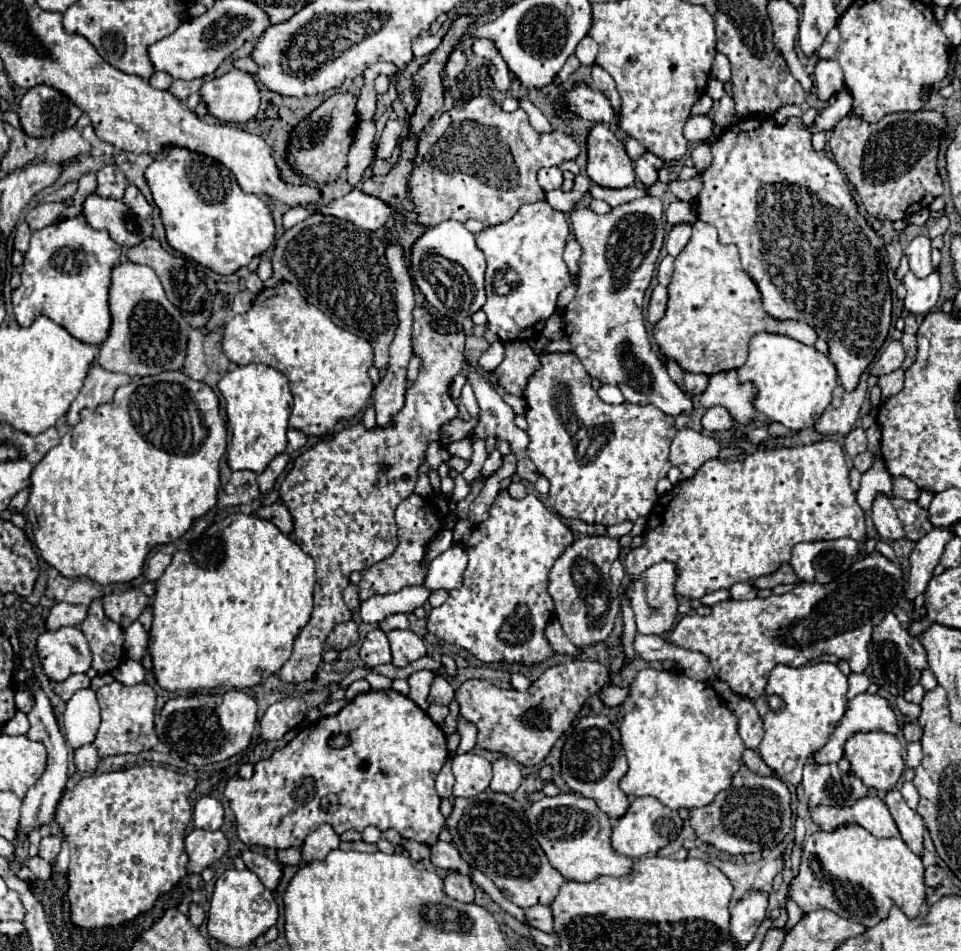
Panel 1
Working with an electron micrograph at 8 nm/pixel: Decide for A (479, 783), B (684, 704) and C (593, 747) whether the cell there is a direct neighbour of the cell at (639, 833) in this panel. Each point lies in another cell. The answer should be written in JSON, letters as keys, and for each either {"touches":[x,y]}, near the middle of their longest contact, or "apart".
{"A":"apart","B":{"touches":[657,799]},"C":{"touches":[625,812]}}

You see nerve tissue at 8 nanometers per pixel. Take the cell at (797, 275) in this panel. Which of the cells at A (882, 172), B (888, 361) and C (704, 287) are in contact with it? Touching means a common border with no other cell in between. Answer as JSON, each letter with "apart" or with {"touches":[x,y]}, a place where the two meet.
{"A":{"touches":[844,174]},"B":{"touches":[878,354]},"C":{"touches":[770,314]}}

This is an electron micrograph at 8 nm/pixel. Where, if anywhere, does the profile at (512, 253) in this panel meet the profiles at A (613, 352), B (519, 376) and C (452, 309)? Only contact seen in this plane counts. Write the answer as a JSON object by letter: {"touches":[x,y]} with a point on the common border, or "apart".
{"A":{"touches":[569,223]},"B":{"touches":[517,340]},"C":{"touches":[485,269]}}

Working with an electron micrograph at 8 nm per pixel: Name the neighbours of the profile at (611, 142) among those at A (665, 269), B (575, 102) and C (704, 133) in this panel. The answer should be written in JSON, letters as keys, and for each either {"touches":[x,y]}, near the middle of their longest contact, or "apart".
{"A":"apart","B":{"touches":[604,124]},"C":"apart"}

